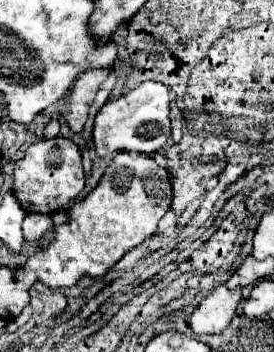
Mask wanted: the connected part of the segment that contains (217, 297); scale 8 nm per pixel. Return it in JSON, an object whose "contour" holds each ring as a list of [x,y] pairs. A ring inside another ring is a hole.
{"contour":[[[219,285],[193,313],[191,329],[197,335],[217,335],[235,317],[237,305],[241,303],[241,291],[229,291],[227,285]]]}

